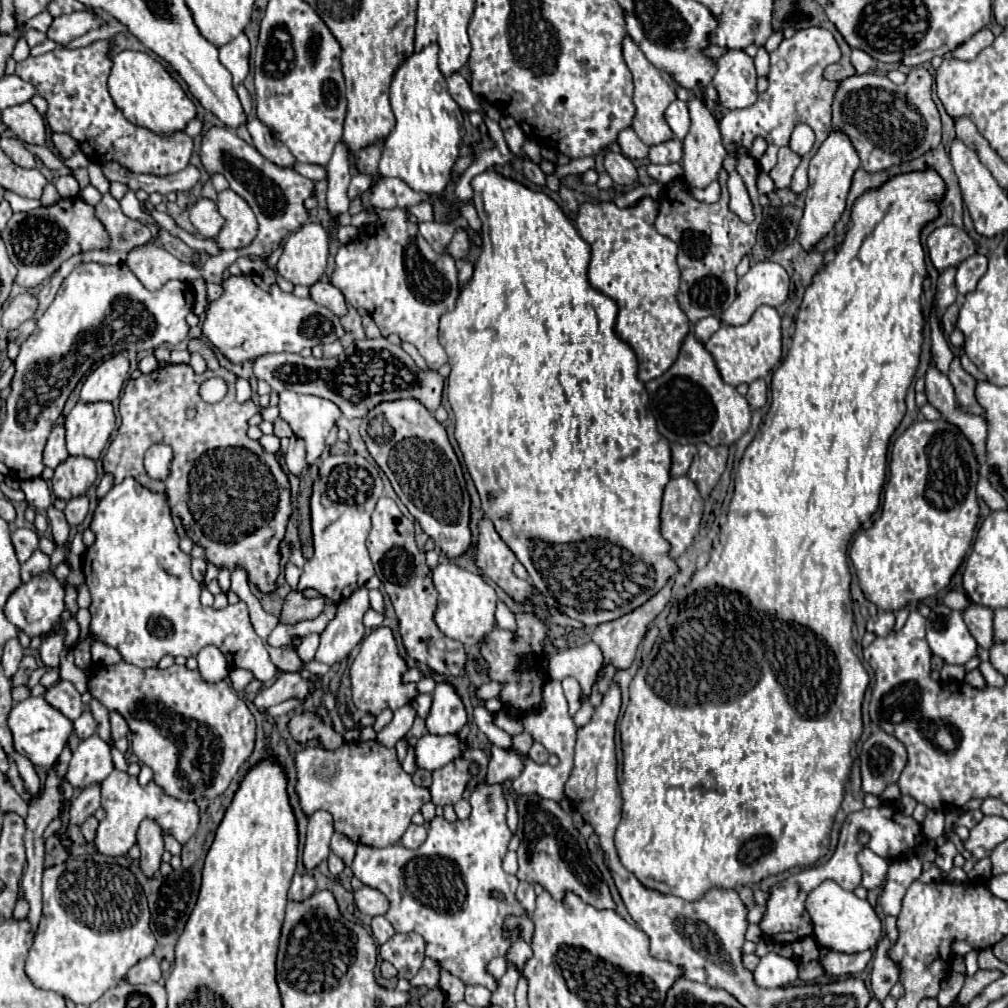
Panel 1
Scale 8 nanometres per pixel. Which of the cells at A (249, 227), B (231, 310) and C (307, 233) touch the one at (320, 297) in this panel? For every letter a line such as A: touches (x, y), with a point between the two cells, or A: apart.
A: apart
B: touches (325, 308)
C: touches (315, 282)

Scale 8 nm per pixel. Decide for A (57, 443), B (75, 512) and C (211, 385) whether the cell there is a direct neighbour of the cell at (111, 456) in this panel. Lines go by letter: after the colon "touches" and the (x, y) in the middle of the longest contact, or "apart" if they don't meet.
A: apart
B: apart
C: touches (206, 380)

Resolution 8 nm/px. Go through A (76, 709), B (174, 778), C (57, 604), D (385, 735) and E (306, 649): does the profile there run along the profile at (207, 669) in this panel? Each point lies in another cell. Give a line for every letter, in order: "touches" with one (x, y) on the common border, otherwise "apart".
A: apart
B: touches (206, 680)
C: apart
D: apart
E: apart

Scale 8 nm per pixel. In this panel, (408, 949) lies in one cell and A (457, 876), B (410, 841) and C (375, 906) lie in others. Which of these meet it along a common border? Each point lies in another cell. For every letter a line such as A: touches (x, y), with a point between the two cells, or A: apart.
A: touches (419, 934)
B: apart
C: apart

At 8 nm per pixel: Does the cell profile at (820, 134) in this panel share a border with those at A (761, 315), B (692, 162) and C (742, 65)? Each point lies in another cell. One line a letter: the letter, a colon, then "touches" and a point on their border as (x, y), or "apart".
A: apart
B: touches (721, 136)
C: touches (743, 107)

